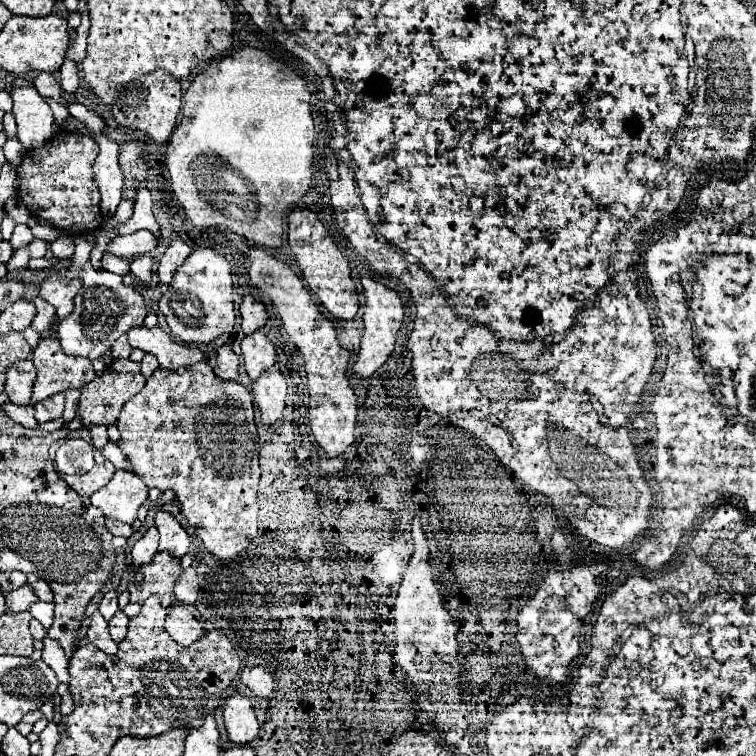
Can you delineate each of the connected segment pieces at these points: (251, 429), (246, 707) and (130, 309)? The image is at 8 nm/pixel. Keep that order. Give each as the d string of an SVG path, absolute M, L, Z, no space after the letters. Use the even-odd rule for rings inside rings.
M198 361L194 365L182 367L178 371L168 371L168 369L156 369L144 389L134 395L130 401L126 401L126 405L122 407L120 415L118 415L118 431L120 431L120 439L116 441L118 447L122 449L122 453L128 457L132 471L138 475L144 475L146 485L148 487L156 487L156 489L164 489L166 487L176 491L176 497L182 505L182 511L188 519L188 523L196 529L196 535L204 541L208 553L212 553L218 561L222 563L232 563L232 561L240 561L242 563L242 571L250 573L256 571L256 565L264 565L266 563L266 549L264 549L264 539L258 537L258 529L262 529L262 519L264 515L258 517L258 433L256 433L256 421L254 421L254 409L252 409L252 397L250 391L238 383L238 381L224 381L220 377L214 375L212 367L206 361Z
M232 695L226 699L224 725L232 743L248 745L252 739L258 737L258 721L248 697Z
M88 269L82 275L82 287L74 299L74 311L70 313L70 317L66 317L66 321L60 321L58 325L58 339L64 353L74 357L98 359L112 349L114 341L120 335L124 335L132 327L142 325L146 313L148 311L142 295L134 287L124 287L120 275Z

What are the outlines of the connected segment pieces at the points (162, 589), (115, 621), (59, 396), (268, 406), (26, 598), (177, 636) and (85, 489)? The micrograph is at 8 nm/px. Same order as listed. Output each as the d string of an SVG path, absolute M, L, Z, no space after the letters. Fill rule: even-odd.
M156 553L150 565L142 569L132 569L128 581L128 593L134 603L144 603L150 595L158 595L164 607L174 603L174 583L182 573L180 559L170 557L168 553Z
M118 611L112 619L110 619L110 623L108 623L108 629L110 629L110 635L112 635L112 639L116 641L116 643L120 643L124 637L126 637L126 629L128 629L128 617L122 613L122 611Z
M56 393L54 397L48 397L46 401L40 401L34 407L36 407L36 419L38 421L50 421L50 419L62 417L64 393Z
M272 365L262 377L256 379L254 399L260 409L260 417L276 419L284 411L284 395L288 395L288 385L284 375L280 373L278 365Z
M24 585L20 589L14 589L6 595L6 611L8 613L20 613L20 611L30 611L30 607L38 601L36 593Z
M172 605L170 607L170 613L166 617L166 625L164 627L170 633L170 637L176 643L184 645L184 647L192 645L204 633L204 629L198 623L198 619L192 613L188 613L184 605Z
M98 449L94 451L94 461L96 461L94 467L84 475L64 475L64 473L60 475L82 497L90 497L94 491L106 485L106 481L110 481L110 477L114 475L114 465L106 461Z

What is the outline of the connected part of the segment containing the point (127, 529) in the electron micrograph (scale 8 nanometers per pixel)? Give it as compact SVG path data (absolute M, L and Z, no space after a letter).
M106 519L106 529L108 529L112 535L120 535L120 537L130 537L130 535L134 533L130 525L118 523L118 521L110 521L110 519Z

